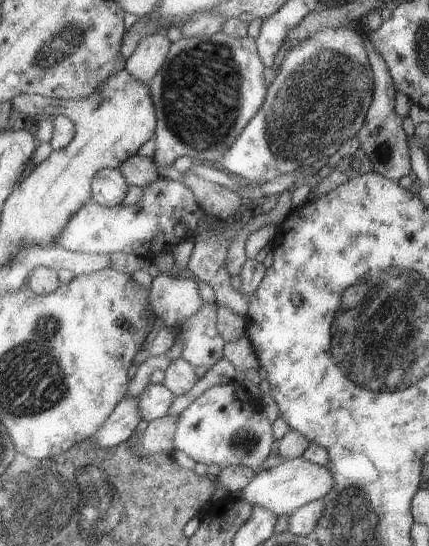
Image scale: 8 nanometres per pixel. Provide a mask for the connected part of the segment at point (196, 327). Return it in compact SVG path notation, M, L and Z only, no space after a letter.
M204 302L204 305L190 315L179 328L178 339L182 341L181 358L194 367L210 369L222 358L224 339L215 325L215 306Z

